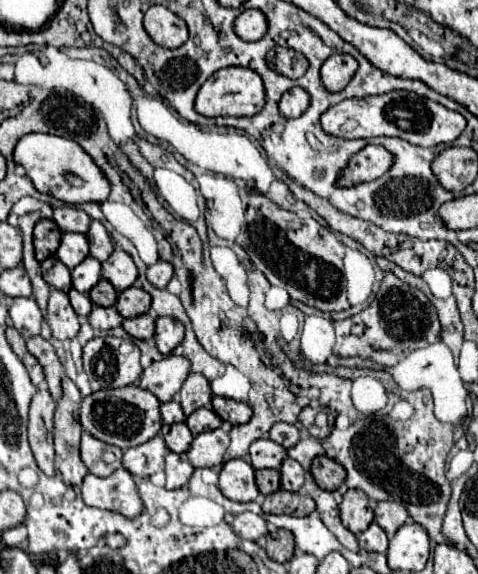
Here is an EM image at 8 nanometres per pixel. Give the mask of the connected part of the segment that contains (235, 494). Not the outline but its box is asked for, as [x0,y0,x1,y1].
[220,460,260,502]

